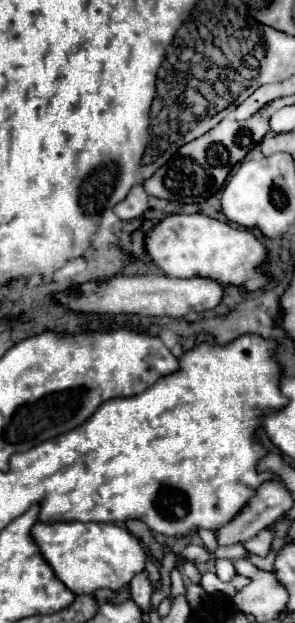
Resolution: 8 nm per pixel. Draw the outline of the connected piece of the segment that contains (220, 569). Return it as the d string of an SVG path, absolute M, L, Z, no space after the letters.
M217 558L215 560L215 574L223 580L223 582L229 582L231 578L235 578L235 566L233 566L233 562L231 560L227 560L227 558Z

